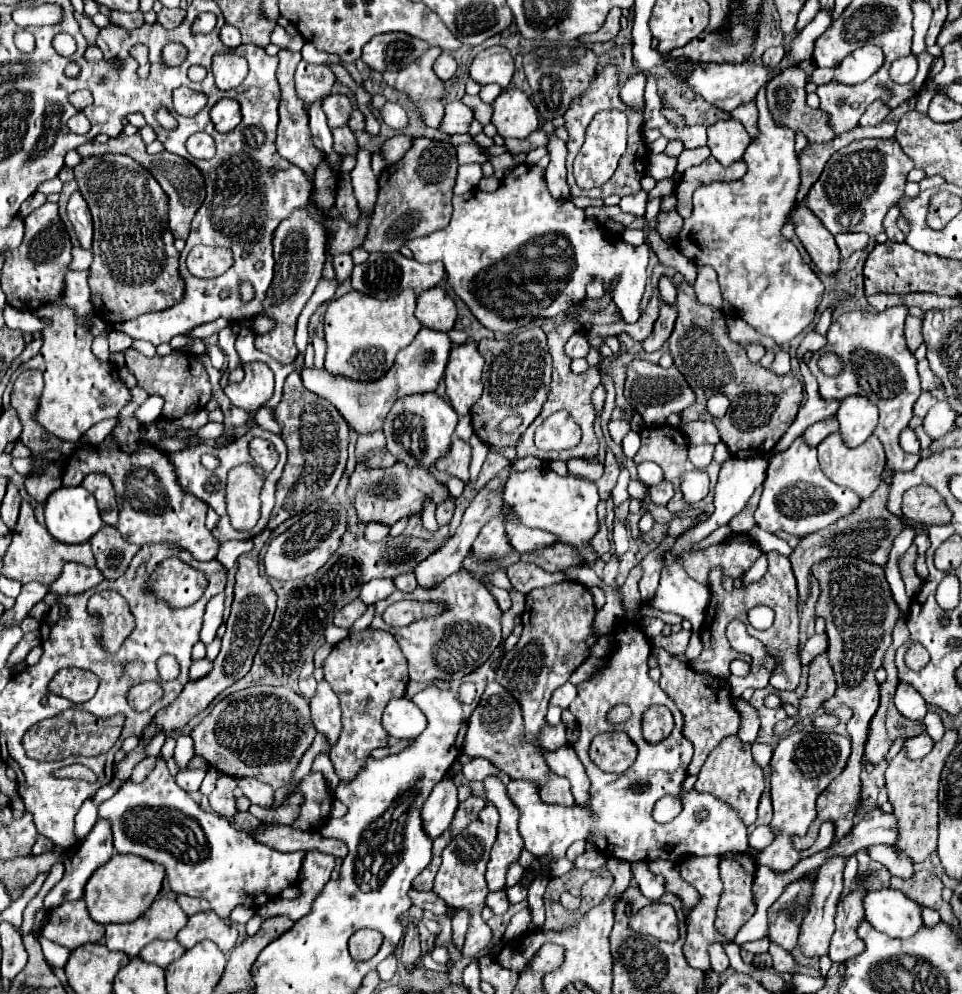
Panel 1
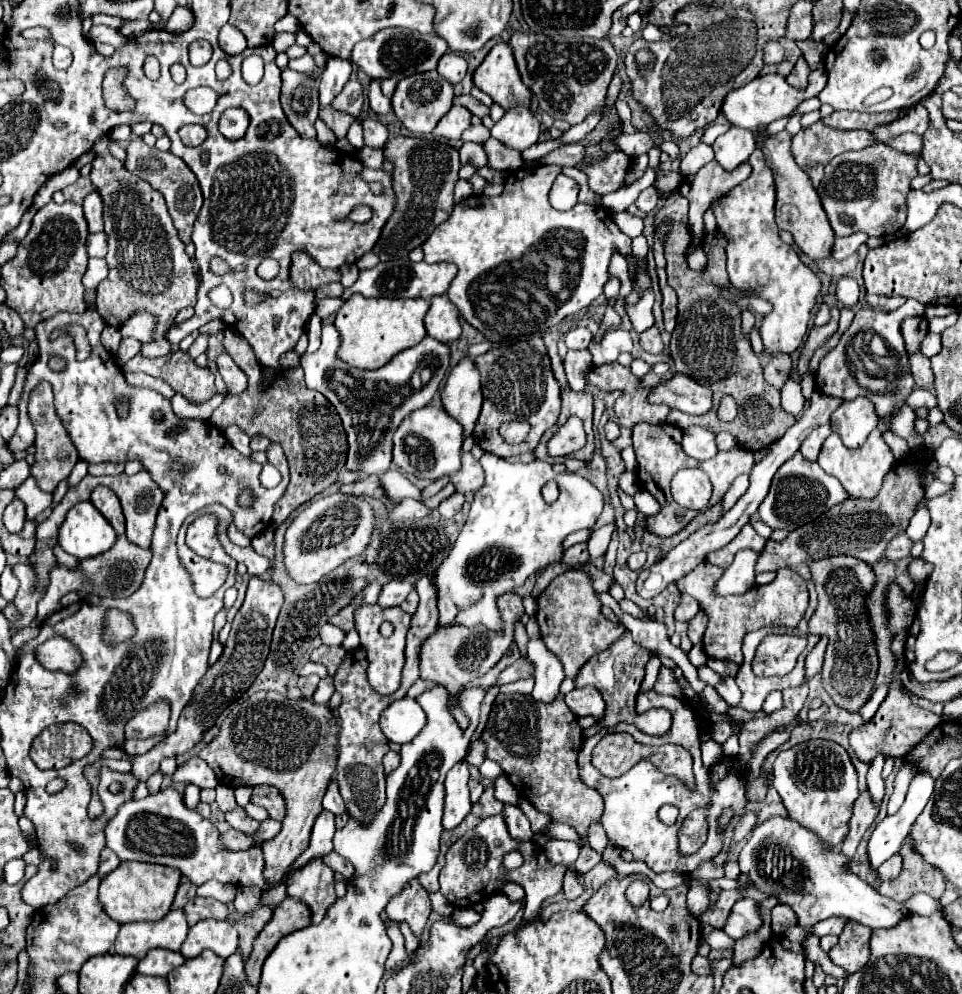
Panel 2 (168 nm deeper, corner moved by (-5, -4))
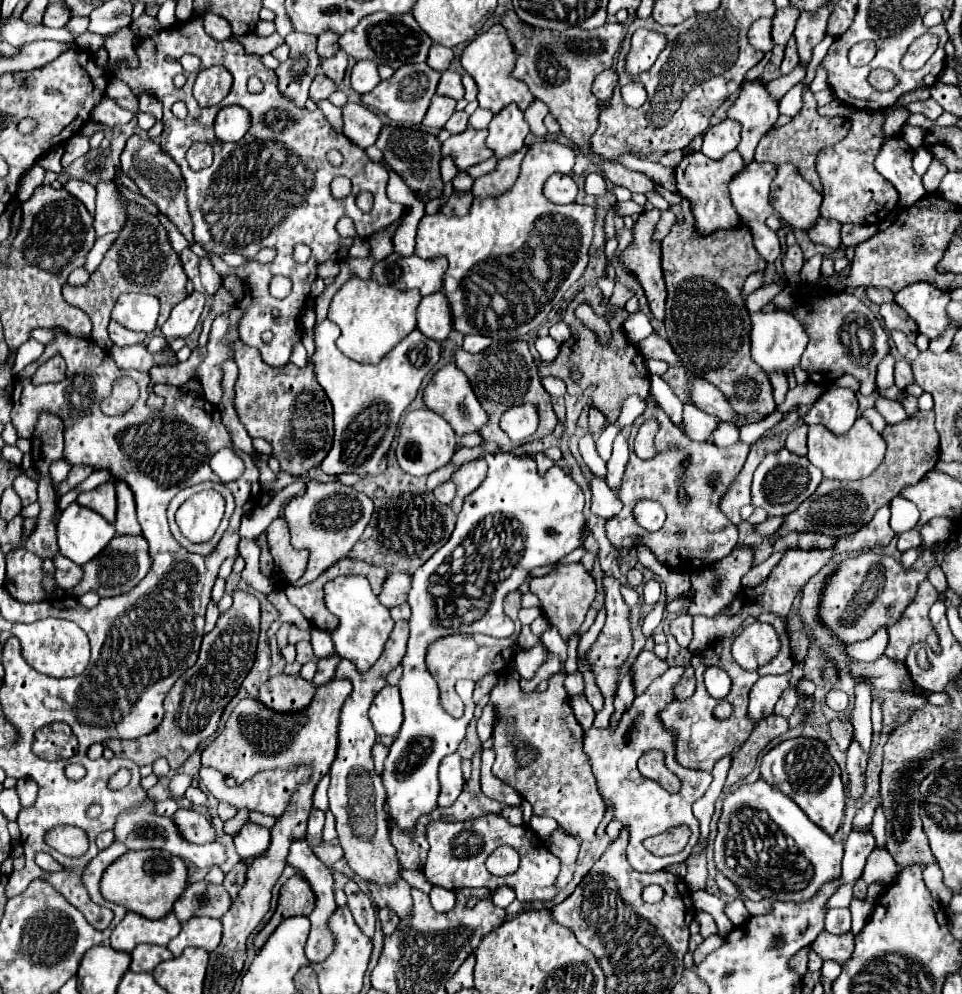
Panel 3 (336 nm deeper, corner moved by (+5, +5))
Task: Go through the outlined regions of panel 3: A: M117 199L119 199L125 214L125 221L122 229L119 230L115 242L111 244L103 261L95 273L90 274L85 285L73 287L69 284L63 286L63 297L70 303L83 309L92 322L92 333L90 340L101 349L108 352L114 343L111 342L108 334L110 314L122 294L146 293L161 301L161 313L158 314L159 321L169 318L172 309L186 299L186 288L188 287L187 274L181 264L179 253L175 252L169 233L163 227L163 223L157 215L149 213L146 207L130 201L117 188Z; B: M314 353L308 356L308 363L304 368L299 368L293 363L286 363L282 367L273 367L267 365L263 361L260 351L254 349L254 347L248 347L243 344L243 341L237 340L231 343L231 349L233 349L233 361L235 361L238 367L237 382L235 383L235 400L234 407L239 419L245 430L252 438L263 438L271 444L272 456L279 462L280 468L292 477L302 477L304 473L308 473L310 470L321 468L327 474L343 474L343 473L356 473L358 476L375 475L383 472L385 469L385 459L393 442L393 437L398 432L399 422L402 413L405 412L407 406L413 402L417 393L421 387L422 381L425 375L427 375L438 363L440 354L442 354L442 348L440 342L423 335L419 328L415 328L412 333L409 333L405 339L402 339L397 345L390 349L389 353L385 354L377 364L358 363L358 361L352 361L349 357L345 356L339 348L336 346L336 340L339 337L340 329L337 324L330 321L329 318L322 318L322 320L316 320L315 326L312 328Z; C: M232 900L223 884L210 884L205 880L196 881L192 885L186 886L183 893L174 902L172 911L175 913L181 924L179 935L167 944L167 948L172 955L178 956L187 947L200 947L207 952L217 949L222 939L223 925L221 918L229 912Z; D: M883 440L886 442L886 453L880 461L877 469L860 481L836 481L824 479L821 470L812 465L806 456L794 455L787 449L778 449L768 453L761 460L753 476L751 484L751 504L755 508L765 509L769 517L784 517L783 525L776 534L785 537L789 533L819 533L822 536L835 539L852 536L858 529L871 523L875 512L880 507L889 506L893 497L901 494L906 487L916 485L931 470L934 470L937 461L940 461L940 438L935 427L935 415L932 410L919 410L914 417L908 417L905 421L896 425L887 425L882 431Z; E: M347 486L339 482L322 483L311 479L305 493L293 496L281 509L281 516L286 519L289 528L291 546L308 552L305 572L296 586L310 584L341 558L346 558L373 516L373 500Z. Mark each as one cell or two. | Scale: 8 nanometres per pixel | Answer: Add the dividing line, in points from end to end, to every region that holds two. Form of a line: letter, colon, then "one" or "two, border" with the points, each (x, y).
A: one
B: two, border (308, 363), (312, 364), (313, 375), (324, 390), (333, 412), (332, 444), (317, 465)
C: two, border (219, 920), (216, 917), (200, 915), (192, 916), (181, 924)
D: two, border (824, 480), (816, 487), (811, 496), (784, 517)
E: one

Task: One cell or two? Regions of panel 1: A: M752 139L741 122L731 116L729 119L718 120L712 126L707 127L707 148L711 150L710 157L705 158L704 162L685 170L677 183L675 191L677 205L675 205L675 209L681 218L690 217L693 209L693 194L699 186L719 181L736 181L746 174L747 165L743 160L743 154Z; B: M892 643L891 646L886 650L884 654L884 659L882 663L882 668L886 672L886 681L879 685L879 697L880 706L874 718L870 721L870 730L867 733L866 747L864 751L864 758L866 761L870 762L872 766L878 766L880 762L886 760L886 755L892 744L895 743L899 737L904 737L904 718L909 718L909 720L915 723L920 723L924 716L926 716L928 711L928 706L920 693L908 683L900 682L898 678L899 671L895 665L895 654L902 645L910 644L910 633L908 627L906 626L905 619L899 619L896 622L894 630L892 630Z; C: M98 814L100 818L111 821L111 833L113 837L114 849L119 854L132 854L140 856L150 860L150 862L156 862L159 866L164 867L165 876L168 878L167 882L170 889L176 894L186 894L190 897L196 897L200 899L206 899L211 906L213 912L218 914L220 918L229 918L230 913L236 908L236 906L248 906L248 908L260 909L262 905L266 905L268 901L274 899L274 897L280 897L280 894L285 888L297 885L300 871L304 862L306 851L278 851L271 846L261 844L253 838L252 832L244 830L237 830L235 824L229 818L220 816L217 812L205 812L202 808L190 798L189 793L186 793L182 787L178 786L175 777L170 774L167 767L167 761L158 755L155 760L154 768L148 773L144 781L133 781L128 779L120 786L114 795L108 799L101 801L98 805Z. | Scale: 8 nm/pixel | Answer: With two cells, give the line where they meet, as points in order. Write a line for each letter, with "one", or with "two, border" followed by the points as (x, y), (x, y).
A: two, border (711, 155), (725, 166), (737, 159), (742, 159)
B: two, border (900, 682), (895, 689), (893, 699), (895, 707), (905, 717)
C: one

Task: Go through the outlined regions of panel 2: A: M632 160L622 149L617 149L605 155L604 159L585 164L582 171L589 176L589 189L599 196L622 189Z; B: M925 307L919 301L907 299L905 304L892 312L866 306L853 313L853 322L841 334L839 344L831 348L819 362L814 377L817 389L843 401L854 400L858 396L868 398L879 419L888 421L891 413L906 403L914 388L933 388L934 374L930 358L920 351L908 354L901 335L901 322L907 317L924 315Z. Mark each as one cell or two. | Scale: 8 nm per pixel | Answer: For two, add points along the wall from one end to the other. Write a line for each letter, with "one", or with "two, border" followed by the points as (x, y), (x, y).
A: one
B: two, border (908, 354), (907, 364), (914, 387)

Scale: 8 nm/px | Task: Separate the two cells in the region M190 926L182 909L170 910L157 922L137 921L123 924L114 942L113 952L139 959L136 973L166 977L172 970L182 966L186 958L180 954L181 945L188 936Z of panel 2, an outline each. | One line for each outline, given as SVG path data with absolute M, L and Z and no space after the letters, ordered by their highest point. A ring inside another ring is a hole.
M182 909L170 910L157 922L137 921L123 924L116 936L113 952L139 960L155 948L177 952L187 938L189 929Z
M155 948L147 953L145 958L139 960L136 973L147 976L166 977L172 970L182 966L185 959L180 954L180 951L173 952L163 948Z

